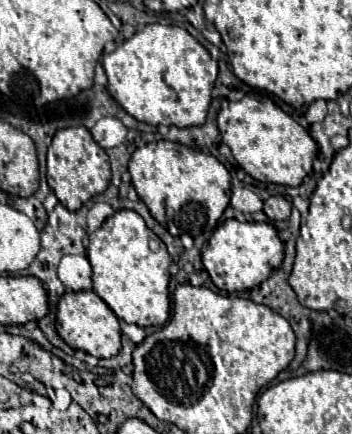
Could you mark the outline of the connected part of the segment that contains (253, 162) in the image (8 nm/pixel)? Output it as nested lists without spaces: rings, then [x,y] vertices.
[[[248,93],[244,99],[232,101],[226,109],[220,109],[218,129],[238,165],[258,181],[298,187],[312,171],[318,145],[308,131],[286,115],[266,93]]]

